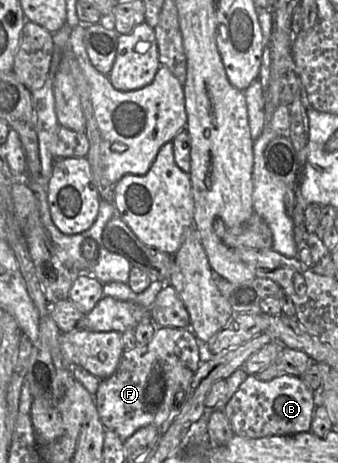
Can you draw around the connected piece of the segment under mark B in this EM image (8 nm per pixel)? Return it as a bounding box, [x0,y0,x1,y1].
[224,375,315,438]

